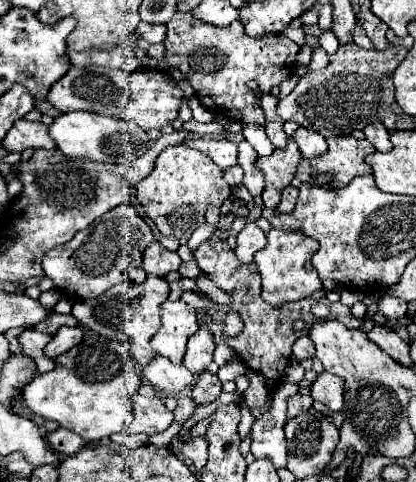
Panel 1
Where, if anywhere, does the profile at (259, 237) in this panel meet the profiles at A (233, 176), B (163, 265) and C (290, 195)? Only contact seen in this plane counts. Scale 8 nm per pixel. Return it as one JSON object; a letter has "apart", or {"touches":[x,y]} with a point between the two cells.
{"A":"apart","B":"apart","C":"apart"}

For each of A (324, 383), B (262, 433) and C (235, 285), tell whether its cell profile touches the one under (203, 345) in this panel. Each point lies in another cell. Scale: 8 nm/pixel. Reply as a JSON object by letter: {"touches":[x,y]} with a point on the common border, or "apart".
{"A":"apart","B":"apart","C":{"touches":[210,332]}}

